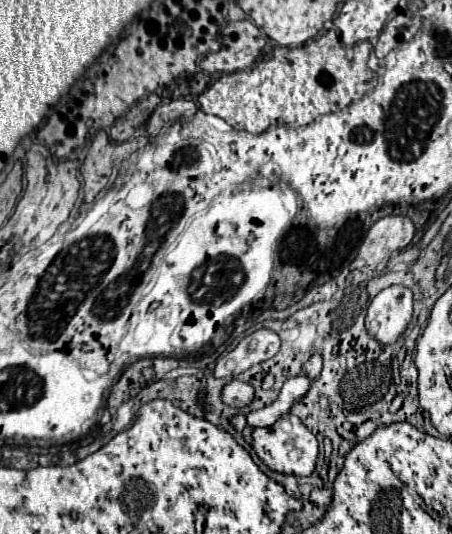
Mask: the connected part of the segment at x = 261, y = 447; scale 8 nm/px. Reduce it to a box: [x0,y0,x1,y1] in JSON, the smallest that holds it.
[252,414,318,476]

